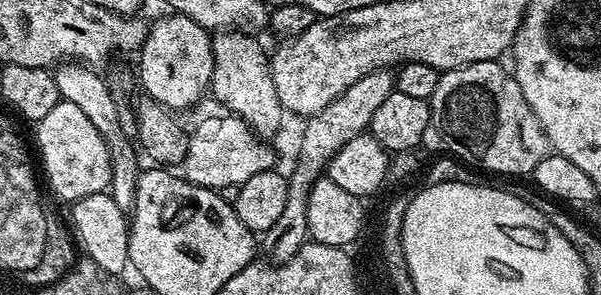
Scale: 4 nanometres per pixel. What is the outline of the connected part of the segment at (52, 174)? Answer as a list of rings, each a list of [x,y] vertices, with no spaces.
[[[64,101],[57,103],[55,109],[47,113],[47,117],[36,120],[35,127],[37,127],[37,147],[41,150],[40,166],[41,163],[45,166],[45,179],[59,198],[66,199],[66,204],[72,205],[83,197],[91,197],[95,193],[106,190],[111,179],[109,150],[103,137],[99,135],[99,129],[87,117],[87,113],[79,109],[79,105],[71,105]]]

